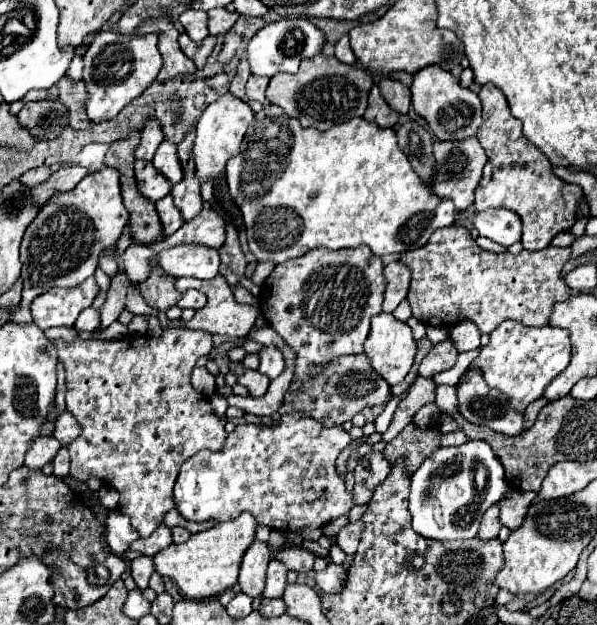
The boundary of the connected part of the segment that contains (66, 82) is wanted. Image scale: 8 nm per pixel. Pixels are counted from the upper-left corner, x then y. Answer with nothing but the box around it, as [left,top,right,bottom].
[22,78,90,128]

